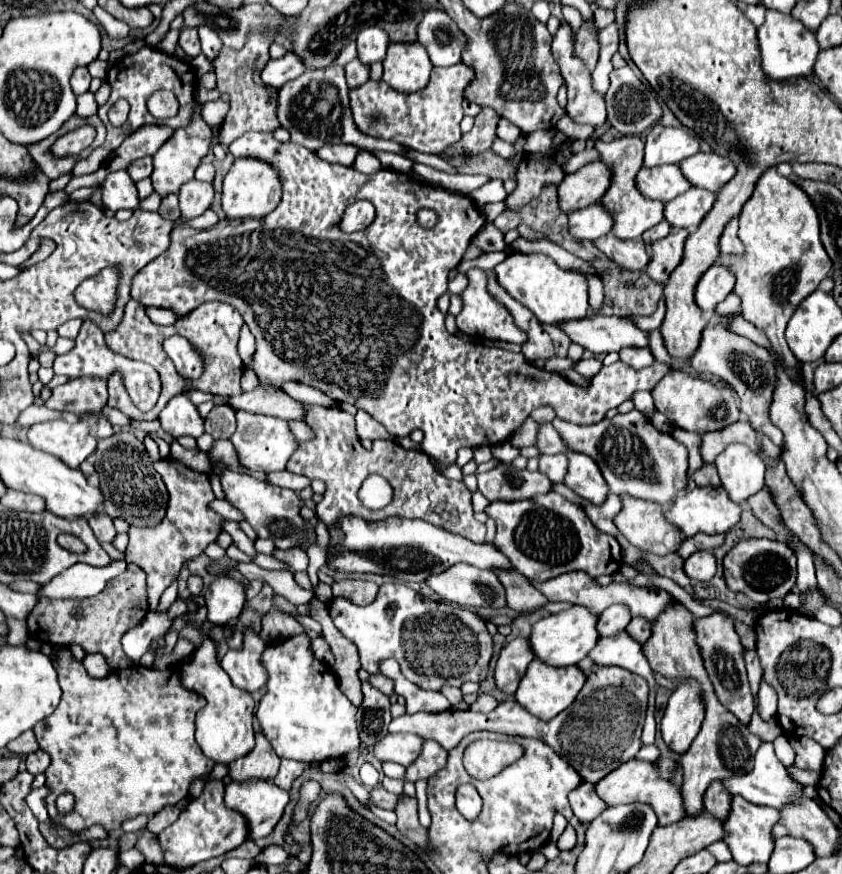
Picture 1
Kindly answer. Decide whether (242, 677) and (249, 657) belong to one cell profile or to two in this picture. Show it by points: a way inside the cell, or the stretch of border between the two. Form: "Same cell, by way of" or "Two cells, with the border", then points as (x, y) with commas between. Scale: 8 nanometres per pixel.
Same cell, by way of (236, 676)

